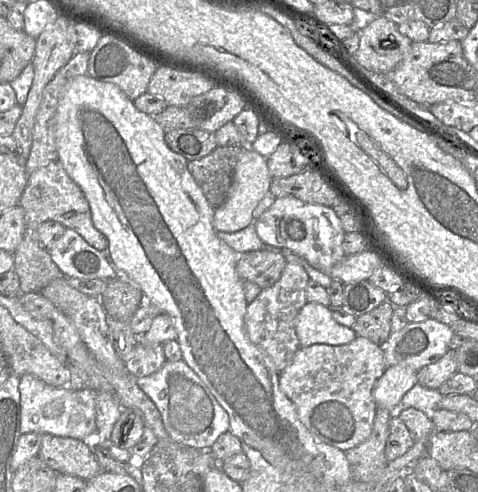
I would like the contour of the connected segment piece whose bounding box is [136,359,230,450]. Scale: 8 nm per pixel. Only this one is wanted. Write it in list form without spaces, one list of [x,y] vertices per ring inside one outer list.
[[[166,361],[151,375],[136,378],[138,387],[157,407],[169,439],[187,447],[209,450],[216,439],[229,431],[227,412],[209,388],[185,361]]]

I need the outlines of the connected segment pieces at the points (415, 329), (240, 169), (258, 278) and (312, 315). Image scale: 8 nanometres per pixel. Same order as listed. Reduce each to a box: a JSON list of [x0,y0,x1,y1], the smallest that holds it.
[[383,318,454,371],[213,144,271,232],[237,251,286,289],[296,302,357,347]]

